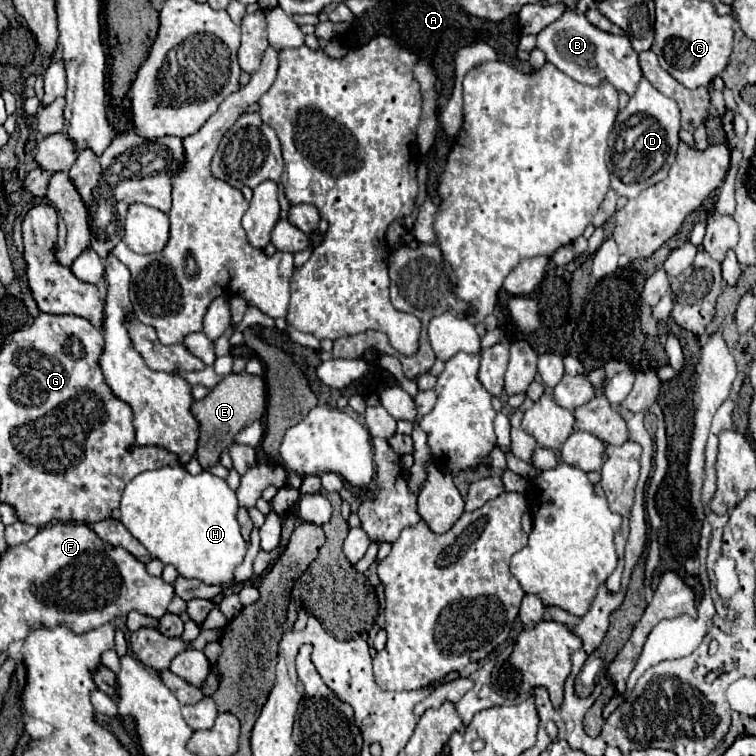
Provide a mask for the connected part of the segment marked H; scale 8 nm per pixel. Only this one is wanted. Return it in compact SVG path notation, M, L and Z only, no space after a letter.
M164 466L158 470L138 474L122 494L122 518L120 522L130 530L130 534L140 540L140 544L162 564L172 564L180 576L190 580L200 580L202 584L226 584L234 580L234 568L244 560L246 542L240 534L236 522L236 512L240 504L236 494L228 488L226 480L216 478L208 470L192 476L180 466Z

